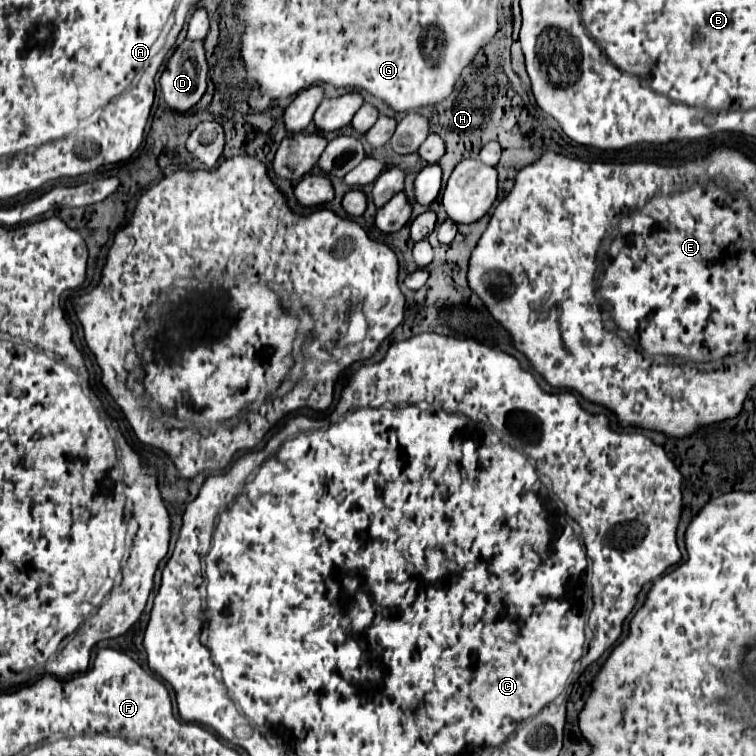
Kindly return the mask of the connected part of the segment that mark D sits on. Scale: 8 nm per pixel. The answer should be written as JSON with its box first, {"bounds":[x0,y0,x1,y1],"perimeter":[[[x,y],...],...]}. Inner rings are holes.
{"bounds":[160,40,208,112],"perimeter":[[[184,40],[160,76],[160,88],[166,104],[172,110],[188,112],[206,92],[208,64],[204,48],[198,42]]]}

